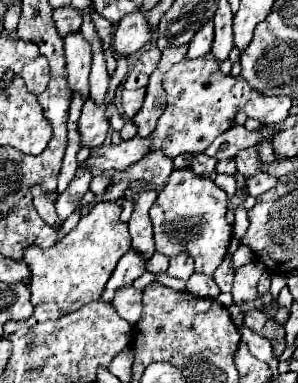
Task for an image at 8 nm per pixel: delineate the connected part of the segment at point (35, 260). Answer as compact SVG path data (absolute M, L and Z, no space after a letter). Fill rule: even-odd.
M98 202L88 210L88 214L80 216L80 222L74 230L70 230L52 248L24 248L24 262L32 274L30 292L34 306L56 302L62 314L70 314L100 298L118 258L130 250L128 224L120 222L120 212L122 210L118 204Z

